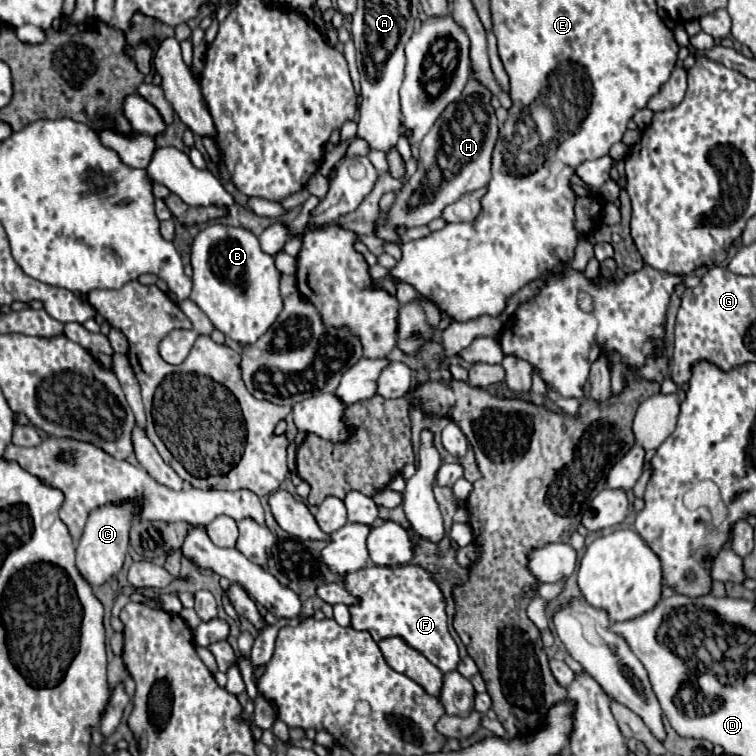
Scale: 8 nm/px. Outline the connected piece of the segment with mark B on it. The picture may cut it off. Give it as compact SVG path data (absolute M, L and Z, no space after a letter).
M213 224L201 230L191 248L193 292L191 300L209 316L213 326L239 344L257 342L283 310L279 276L273 256L267 256L257 236L245 228Z

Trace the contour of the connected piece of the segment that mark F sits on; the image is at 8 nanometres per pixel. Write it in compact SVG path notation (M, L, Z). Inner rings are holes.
M369 562L359 572L347 574L341 586L359 600L357 604L349 606L351 628L369 632L375 642L399 636L411 648L421 652L443 674L457 668L459 648L449 632L447 612L445 612L447 600L439 582L435 580L435 574L421 568L419 564L389 568Z

